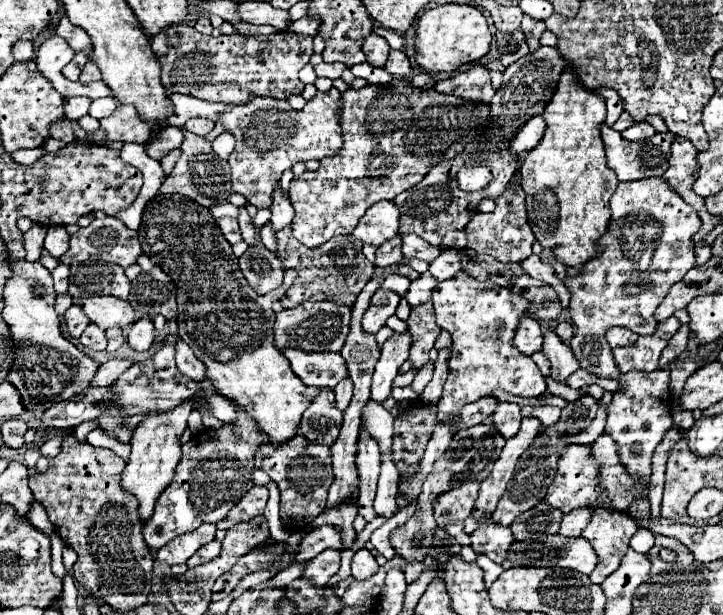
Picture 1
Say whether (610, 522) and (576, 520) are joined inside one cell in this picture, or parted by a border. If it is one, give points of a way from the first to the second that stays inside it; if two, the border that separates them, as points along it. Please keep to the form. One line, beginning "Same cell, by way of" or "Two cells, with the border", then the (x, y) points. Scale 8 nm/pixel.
Two cells, with the border (581, 536), (581, 534), (584, 532), (584, 529), (588, 526), (588, 523), (591, 521), (592, 510)

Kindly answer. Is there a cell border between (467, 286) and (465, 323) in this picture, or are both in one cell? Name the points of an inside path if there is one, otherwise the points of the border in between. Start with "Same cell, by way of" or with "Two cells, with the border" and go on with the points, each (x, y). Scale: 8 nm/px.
Same cell, by way of (461, 304)

